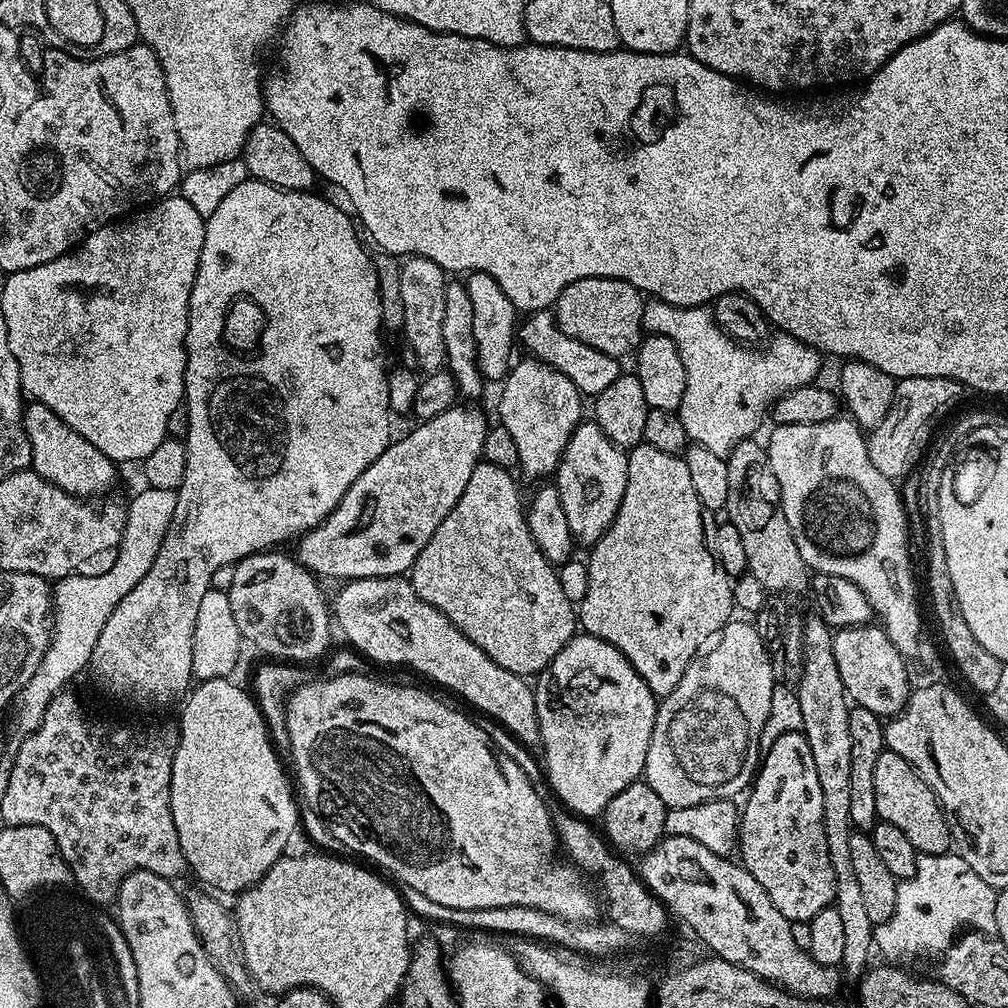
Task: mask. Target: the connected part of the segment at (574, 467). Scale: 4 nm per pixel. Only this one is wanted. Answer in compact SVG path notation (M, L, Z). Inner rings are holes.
M582 422L574 430L570 442L554 473L554 483L566 510L566 522L577 545L591 546L614 522L622 494L626 494L626 466L628 452L614 446L594 422Z

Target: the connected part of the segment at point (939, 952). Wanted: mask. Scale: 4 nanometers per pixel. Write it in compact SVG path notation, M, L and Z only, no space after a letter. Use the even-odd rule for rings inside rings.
M945 854L943 856L918 855L918 870L909 880L898 883L898 903L894 906L894 914L885 924L875 925L875 951L885 956L888 962L904 962L900 960L916 960L919 956L933 956L939 958L952 947L954 941L965 930L975 930L981 934L988 934L996 927L994 906L996 905L997 889L991 888L959 854Z

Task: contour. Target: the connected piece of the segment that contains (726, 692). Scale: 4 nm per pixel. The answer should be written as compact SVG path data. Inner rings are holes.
M729 619L711 647L690 662L686 674L682 674L682 682L659 701L642 780L668 809L689 808L711 800L732 800L751 785L762 763L759 739L763 723L769 717L771 691L778 680L772 677L773 657L758 636L755 623L736 619Z

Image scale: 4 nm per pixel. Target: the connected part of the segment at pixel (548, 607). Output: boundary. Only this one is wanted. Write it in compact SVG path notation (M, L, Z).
M487 462L477 463L474 474L470 474L470 482L466 482L466 490L462 494L462 498L458 498L454 510L450 510L450 514L446 514L442 526L438 526L438 530L434 530L434 538L430 538L430 542L426 542L422 554L418 554L418 558L412 563L410 583L412 589L418 594L418 598L422 598L422 602L428 602L439 612L446 614L446 618L450 618L450 622L454 622L454 626L458 626L458 630L462 630L462 634L466 634L466 638L470 638L470 642L474 642L474 646L478 646L491 660L498 662L498 666L519 676L532 678L543 672L545 666L572 641L573 636L577 635L578 612L574 604L568 601L568 596L564 593L559 578L556 577L557 569L542 554L542 550L538 550L538 546L530 534L526 515L526 500L525 497L520 497L520 488L516 485L516 480L512 475L513 473L509 469L499 468Z

